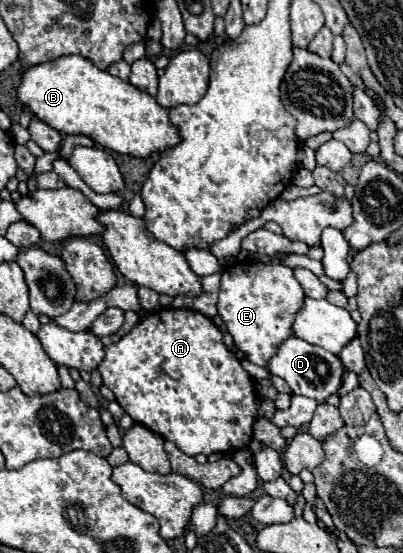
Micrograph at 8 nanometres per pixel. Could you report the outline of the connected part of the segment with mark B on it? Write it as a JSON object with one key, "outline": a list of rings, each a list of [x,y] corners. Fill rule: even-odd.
{"outline":[[[62,56],[52,62],[30,66],[18,88],[20,104],[26,104],[36,118],[60,134],[84,134],[96,144],[118,154],[148,158],[182,142],[180,130],[170,122],[168,108],[160,106],[154,96],[140,92],[130,82],[98,70],[82,56]]]}

